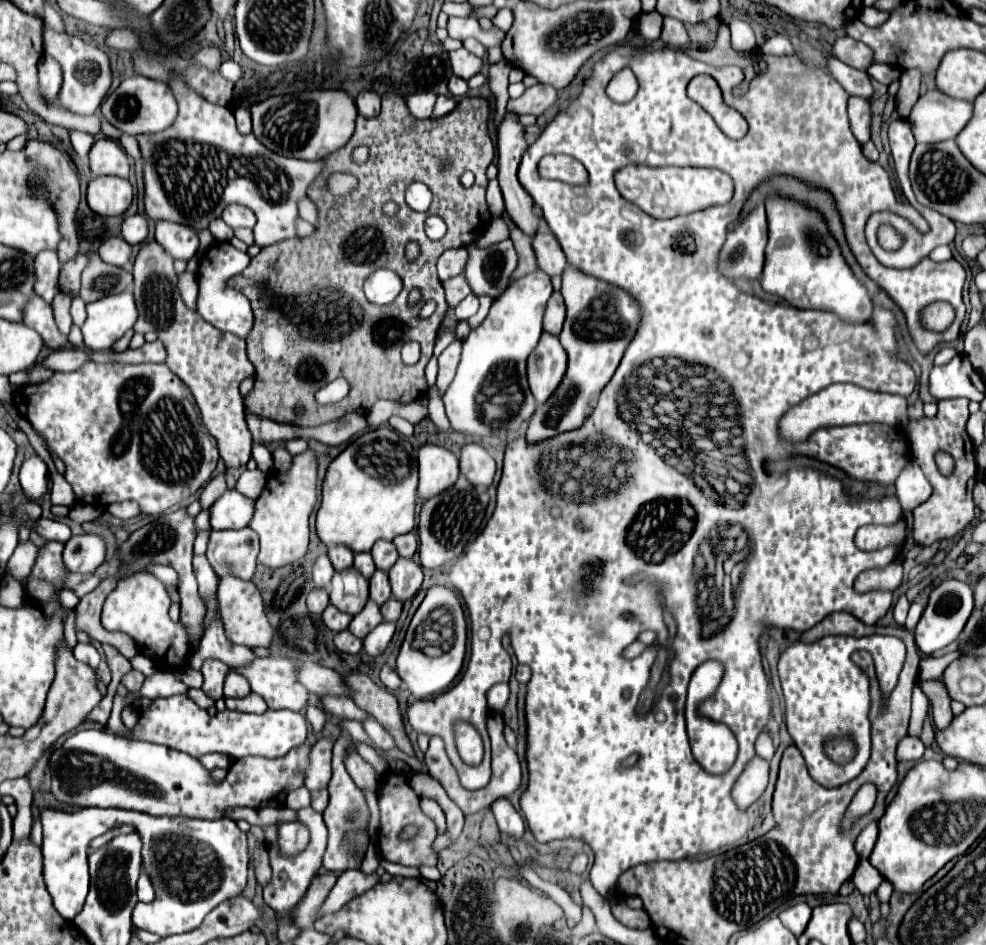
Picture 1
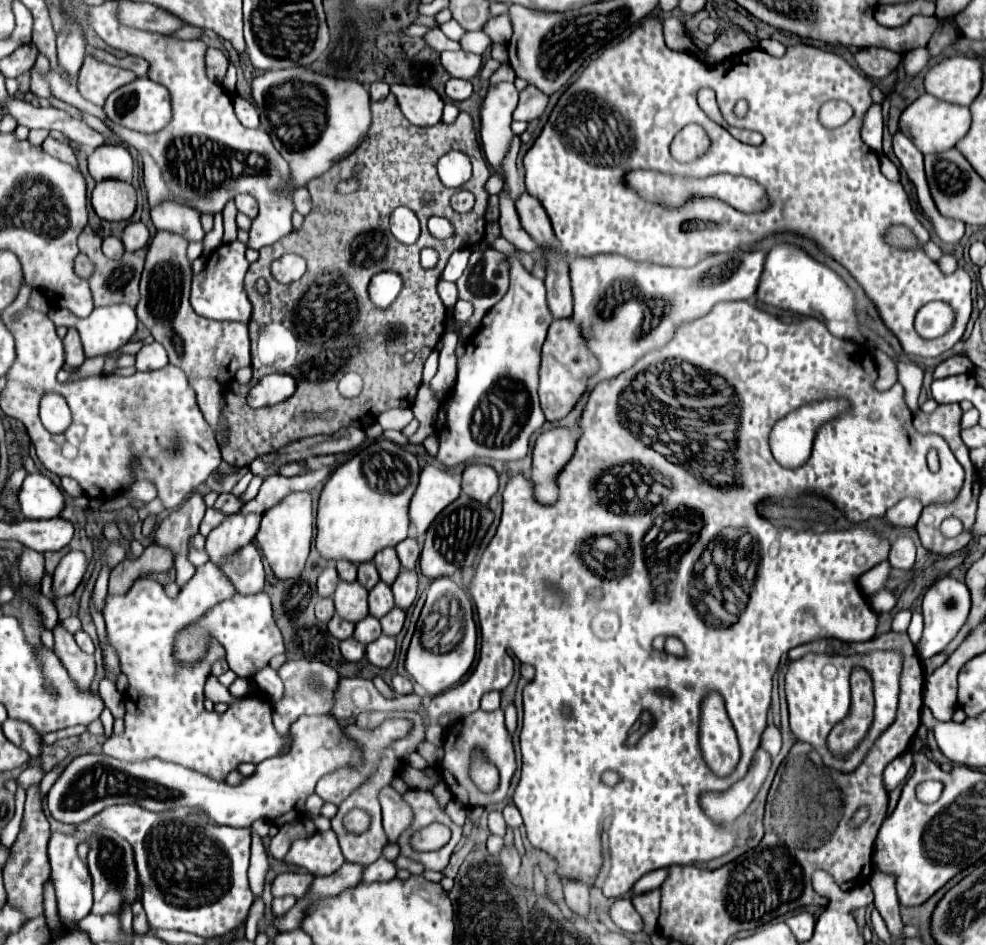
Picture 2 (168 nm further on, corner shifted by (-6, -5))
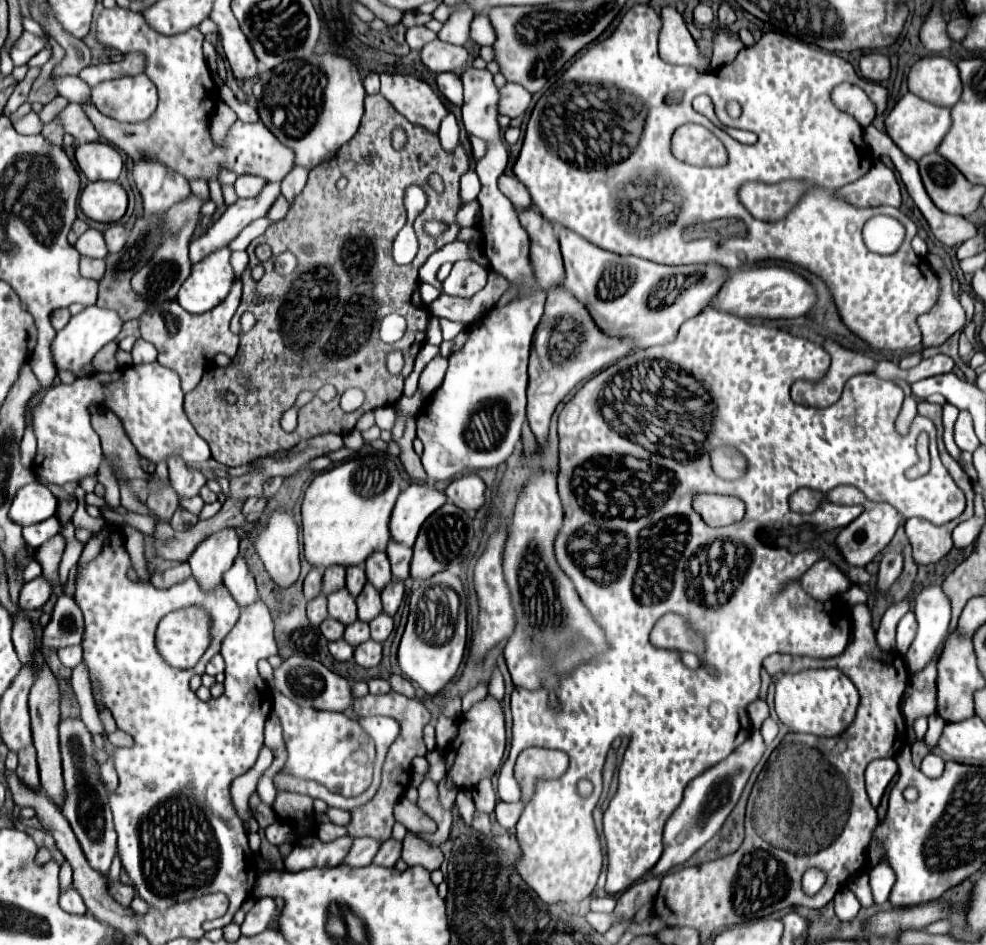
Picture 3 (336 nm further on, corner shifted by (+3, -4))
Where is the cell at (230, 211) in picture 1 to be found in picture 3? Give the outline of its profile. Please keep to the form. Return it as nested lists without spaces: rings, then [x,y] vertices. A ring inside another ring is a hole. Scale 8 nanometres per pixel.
[[[239,175],[237,181],[235,181],[235,191],[237,191],[239,197],[255,197],[263,189],[263,185],[267,185],[267,181],[261,179],[261,177]]]

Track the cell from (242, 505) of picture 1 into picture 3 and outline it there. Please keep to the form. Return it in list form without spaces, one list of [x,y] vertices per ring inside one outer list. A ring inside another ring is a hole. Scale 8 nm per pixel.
[[[221,529],[205,539],[189,557],[195,581],[203,591],[211,591],[223,583],[223,573],[233,565],[239,553],[239,537],[235,529]]]

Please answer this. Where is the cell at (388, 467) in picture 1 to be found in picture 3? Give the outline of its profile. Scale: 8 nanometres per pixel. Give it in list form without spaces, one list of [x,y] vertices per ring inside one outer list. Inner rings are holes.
[[[381,451],[361,455],[345,461],[329,471],[319,473],[305,491],[301,503],[301,519],[303,519],[303,553],[305,559],[313,567],[331,567],[331,565],[363,565],[365,559],[375,551],[385,551],[391,535],[389,535],[389,517],[395,507],[395,501],[401,493],[401,475],[391,457]]]

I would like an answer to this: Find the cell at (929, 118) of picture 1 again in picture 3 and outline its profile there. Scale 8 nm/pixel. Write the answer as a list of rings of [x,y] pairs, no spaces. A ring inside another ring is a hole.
[[[905,93],[885,119],[885,131],[889,133],[893,143],[913,161],[919,161],[923,155],[933,153],[939,147],[939,143],[943,141],[943,137],[947,135],[949,127],[951,127],[951,111],[949,109],[927,103],[913,93]]]

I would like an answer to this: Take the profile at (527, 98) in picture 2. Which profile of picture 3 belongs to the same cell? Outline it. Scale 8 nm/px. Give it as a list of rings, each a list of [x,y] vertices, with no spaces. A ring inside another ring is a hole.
[[[505,83],[499,89],[499,103],[497,103],[497,111],[507,115],[507,117],[519,117],[525,113],[525,109],[529,107],[531,95],[529,91],[525,91],[521,85],[513,85],[513,83]]]

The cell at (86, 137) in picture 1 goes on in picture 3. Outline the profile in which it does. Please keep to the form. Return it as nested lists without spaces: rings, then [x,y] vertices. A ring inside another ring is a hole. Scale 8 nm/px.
[[[69,103],[59,115],[57,115],[65,127],[65,133],[73,135],[75,141],[87,143],[87,141],[97,141],[99,133],[95,131],[93,123],[89,121],[87,113],[79,103]]]

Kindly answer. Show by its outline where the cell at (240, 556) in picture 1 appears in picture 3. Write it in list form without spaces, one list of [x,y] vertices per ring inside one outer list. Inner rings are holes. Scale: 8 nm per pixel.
[[[237,557],[233,567],[225,573],[223,585],[229,589],[231,597],[237,601],[239,607],[249,607],[257,601],[257,587],[251,571],[243,557]]]

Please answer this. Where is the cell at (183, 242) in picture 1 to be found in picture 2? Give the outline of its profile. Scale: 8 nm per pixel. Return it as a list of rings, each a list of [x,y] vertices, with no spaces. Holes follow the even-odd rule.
[[[160,204],[150,214],[158,230],[178,234],[188,242],[200,242],[204,238],[200,216],[192,208],[182,208],[182,204]]]

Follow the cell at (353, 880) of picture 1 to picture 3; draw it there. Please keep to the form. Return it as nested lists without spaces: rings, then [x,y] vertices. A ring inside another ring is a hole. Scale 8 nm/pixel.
[[[387,839],[387,841],[381,845],[381,849],[377,851],[377,855],[375,855],[373,863],[383,865],[383,867],[393,867],[393,865],[395,865],[395,861],[401,857],[401,847],[403,847],[403,843],[401,843],[401,841]]]

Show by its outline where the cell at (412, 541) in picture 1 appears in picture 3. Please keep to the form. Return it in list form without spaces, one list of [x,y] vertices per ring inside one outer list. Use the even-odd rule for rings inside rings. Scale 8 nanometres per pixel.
[[[389,541],[387,547],[387,557],[391,561],[391,571],[393,571],[393,579],[395,581],[405,581],[409,577],[409,563],[411,563],[411,555],[413,551],[401,543]]]

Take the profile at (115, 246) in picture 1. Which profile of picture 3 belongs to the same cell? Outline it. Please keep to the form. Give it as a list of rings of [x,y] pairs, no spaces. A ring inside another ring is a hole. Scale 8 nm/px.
[[[87,229],[75,243],[75,249],[85,255],[85,257],[93,257],[93,259],[101,259],[107,255],[107,247],[103,241],[103,235],[97,229]]]

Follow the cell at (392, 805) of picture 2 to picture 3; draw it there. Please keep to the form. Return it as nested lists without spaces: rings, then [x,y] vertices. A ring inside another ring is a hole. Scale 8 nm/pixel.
[[[405,797],[397,801],[397,807],[393,809],[393,815],[399,823],[403,823],[409,831],[413,833],[435,833],[437,825],[433,823],[433,819],[429,819],[415,803],[407,801]]]

